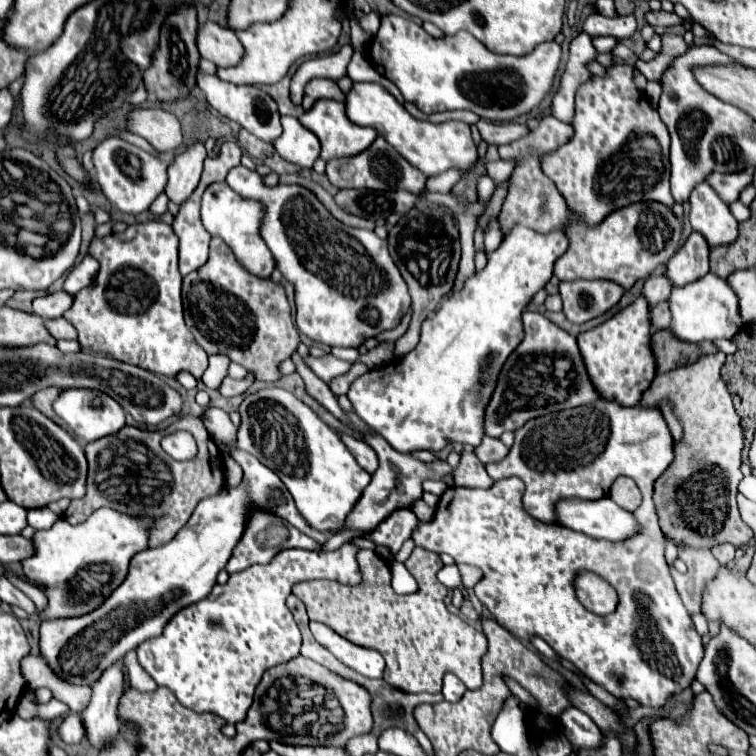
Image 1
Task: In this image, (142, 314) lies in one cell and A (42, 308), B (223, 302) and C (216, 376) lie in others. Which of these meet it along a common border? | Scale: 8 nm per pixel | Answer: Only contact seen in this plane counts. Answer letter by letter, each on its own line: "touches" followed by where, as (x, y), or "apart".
A: touches (69, 307)
B: touches (186, 324)
C: touches (206, 368)

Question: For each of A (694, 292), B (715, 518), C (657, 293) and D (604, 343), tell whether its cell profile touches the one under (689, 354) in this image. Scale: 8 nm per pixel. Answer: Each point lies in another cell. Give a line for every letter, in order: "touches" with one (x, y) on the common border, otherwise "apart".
A: touches (686, 340)
B: touches (688, 362)
C: apart
D: touches (652, 352)

